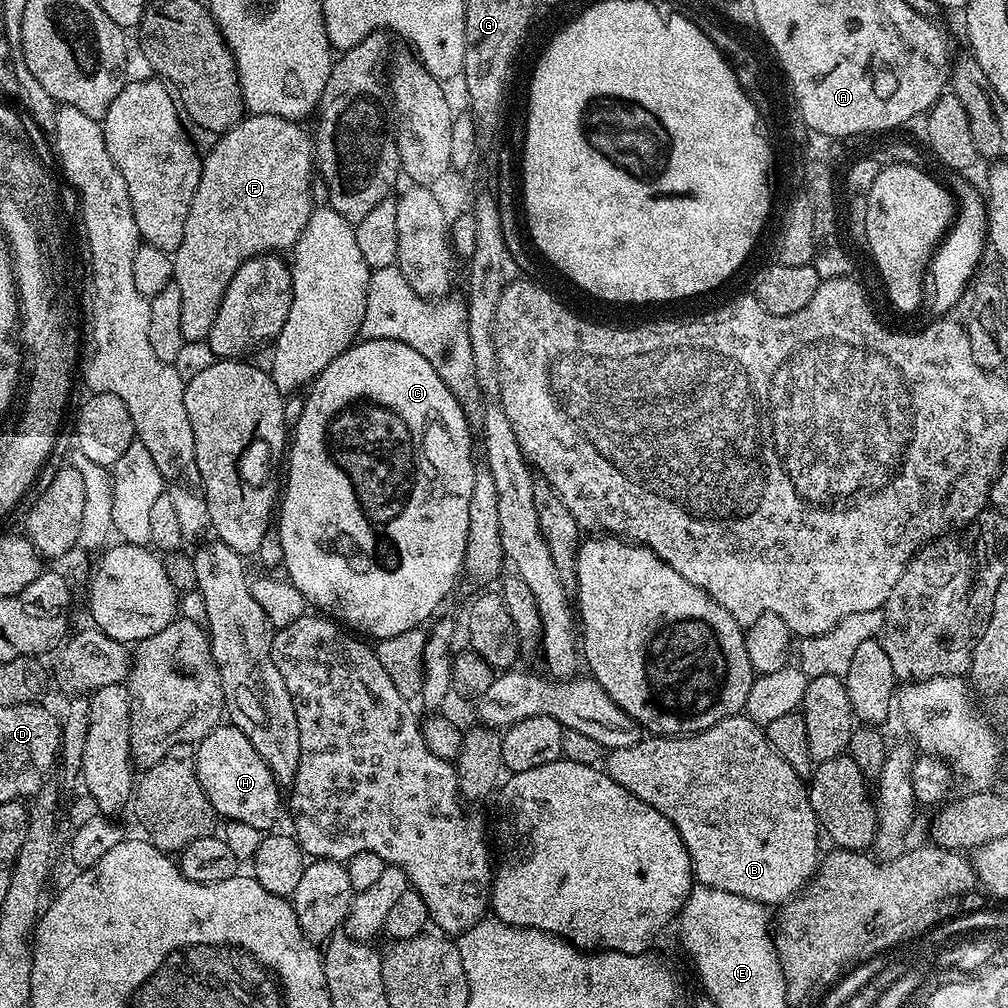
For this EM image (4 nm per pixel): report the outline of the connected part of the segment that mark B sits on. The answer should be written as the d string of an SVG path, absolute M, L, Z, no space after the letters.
M747 714L730 716L704 731L690 736L669 738L649 735L647 738L641 738L634 746L613 748L606 756L606 771L610 778L614 778L614 782L618 782L618 786L630 790L630 794L634 794L642 802L654 806L654 810L661 812L676 827L692 859L692 875L696 884L726 890L730 894L738 894L742 898L757 900L765 906L773 906L772 904L780 906L791 900L792 897L803 893L817 873L816 832L818 836L818 825L814 810L808 801L808 789L805 781L798 774L794 774L794 770L790 770L790 762L786 762L786 758L779 756L770 746L765 729L754 723Z

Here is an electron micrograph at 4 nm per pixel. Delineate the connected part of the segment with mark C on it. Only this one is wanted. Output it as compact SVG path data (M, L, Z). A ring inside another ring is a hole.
M364 340L363 342L353 343L338 358L334 358L334 362L330 362L330 366L326 366L326 370L322 370L322 374L316 377L311 388L312 393L309 394L308 401L305 402L304 409L300 412L300 421L296 424L296 441L293 444L291 441L290 444L292 457L288 460L288 485L284 488L284 505L281 508L279 505L278 508L278 516L280 512L280 548L284 551L284 568L288 571L286 576L290 583L304 596L309 605L317 604L320 607L317 609L327 610L337 621L343 622L345 625L348 623L349 629L357 628L357 630L352 629L357 633L365 632L365 634L360 633L365 637L376 636L377 641L385 640L394 634L402 634L402 630L410 630L423 625L425 623L423 620L429 619L428 621L431 621L433 619L431 616L435 614L436 607L443 602L444 595L455 586L460 572L462 574L467 546L467 523L470 521L468 505L470 505L470 492L474 487L474 476L478 469L476 464L472 465L472 436L474 436L474 432L468 426L468 419L458 402L458 398L454 398L454 394L450 394L446 382L442 382L442 378L438 378L438 370L434 370L434 366L430 366L430 362L426 362L426 358L422 358L422 354L418 354L418 350L414 350L397 340Z

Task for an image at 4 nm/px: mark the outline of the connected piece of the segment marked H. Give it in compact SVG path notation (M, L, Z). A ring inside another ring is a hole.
M221 723L205 740L199 741L196 748L196 773L202 782L202 790L206 790L206 798L214 806L217 817L225 821L246 822L246 826L266 830L276 815L282 811L280 805L281 785L276 783L276 776L268 769L266 762L259 756L254 746L250 746L250 738L242 734L242 730L233 728L231 723Z

